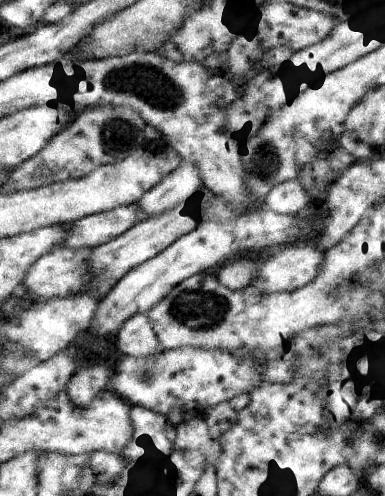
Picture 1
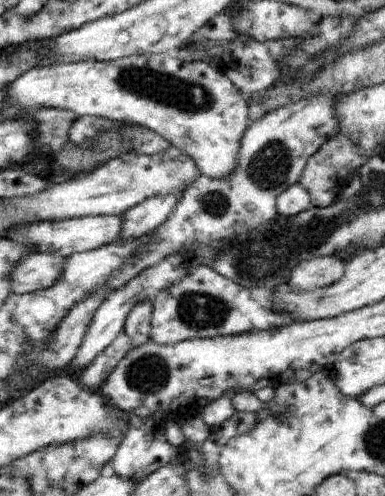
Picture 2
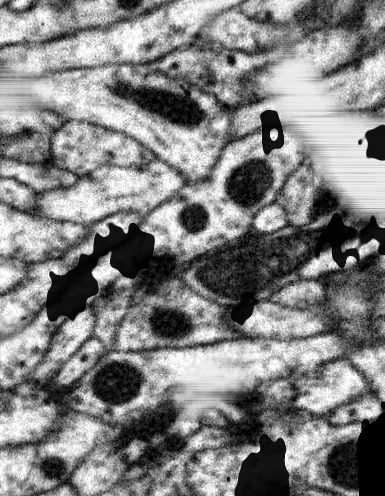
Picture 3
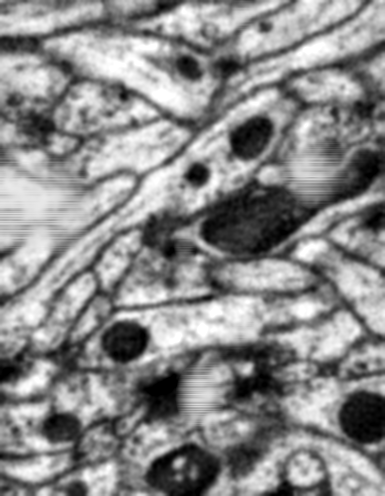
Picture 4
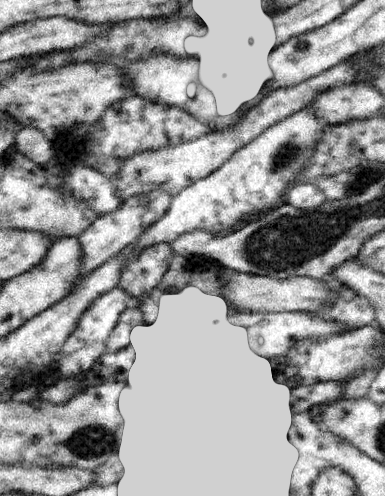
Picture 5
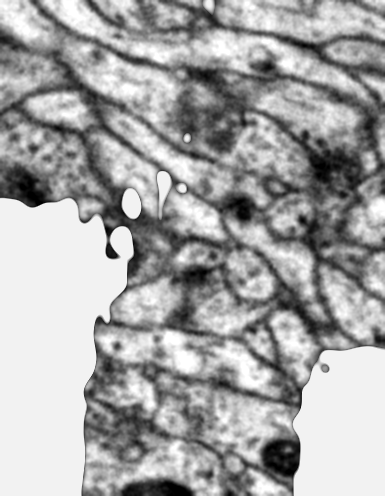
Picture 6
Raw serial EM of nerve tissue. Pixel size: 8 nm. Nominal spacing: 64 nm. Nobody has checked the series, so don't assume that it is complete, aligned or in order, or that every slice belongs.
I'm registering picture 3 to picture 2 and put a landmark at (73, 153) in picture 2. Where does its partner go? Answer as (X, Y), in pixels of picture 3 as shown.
(52, 159)

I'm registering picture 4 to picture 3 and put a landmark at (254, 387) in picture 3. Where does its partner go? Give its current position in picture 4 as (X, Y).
(260, 342)

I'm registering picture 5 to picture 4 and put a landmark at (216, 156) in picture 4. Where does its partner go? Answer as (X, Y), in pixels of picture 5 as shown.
(250, 173)

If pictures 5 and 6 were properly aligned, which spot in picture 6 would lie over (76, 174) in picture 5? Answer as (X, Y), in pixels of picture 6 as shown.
(319, 193)

